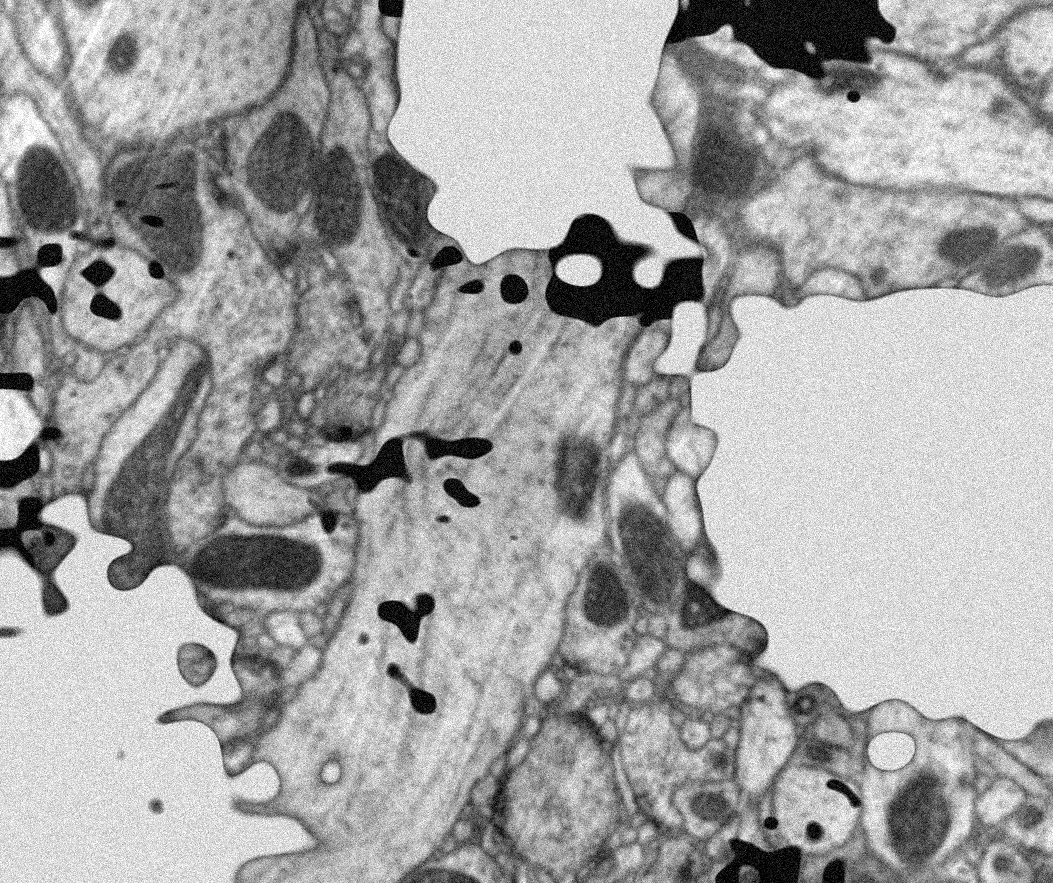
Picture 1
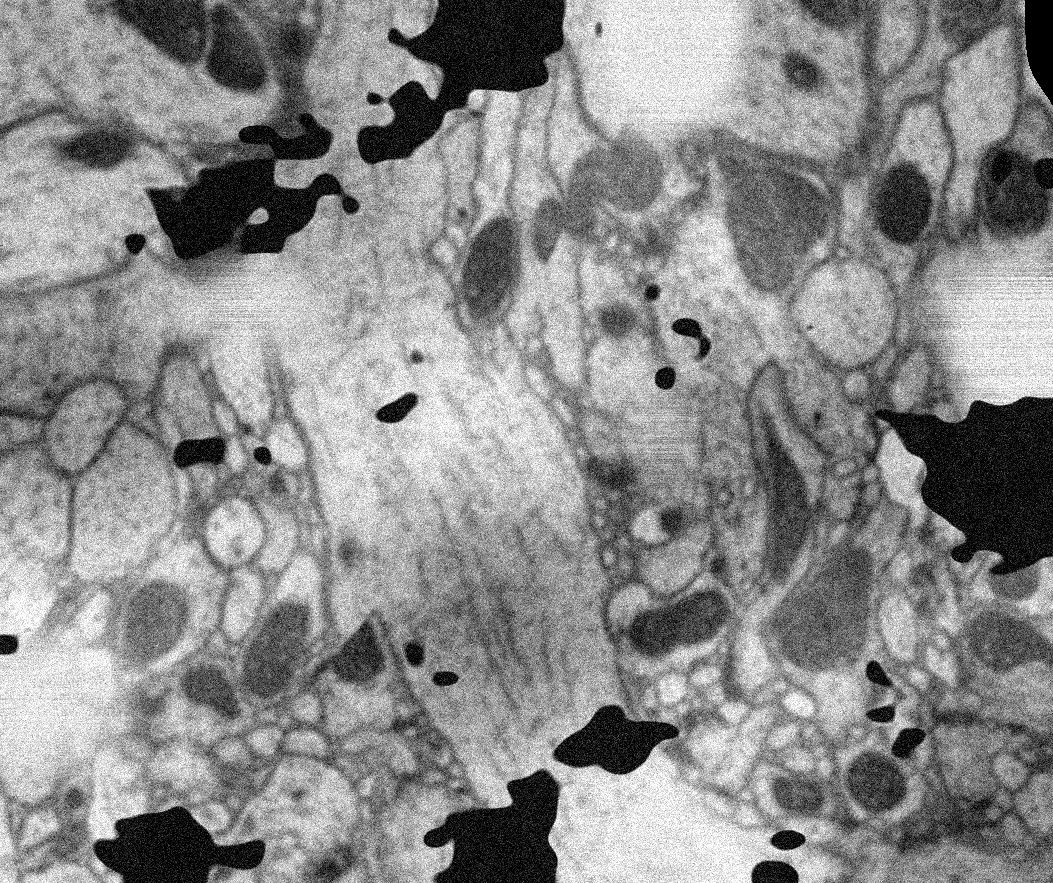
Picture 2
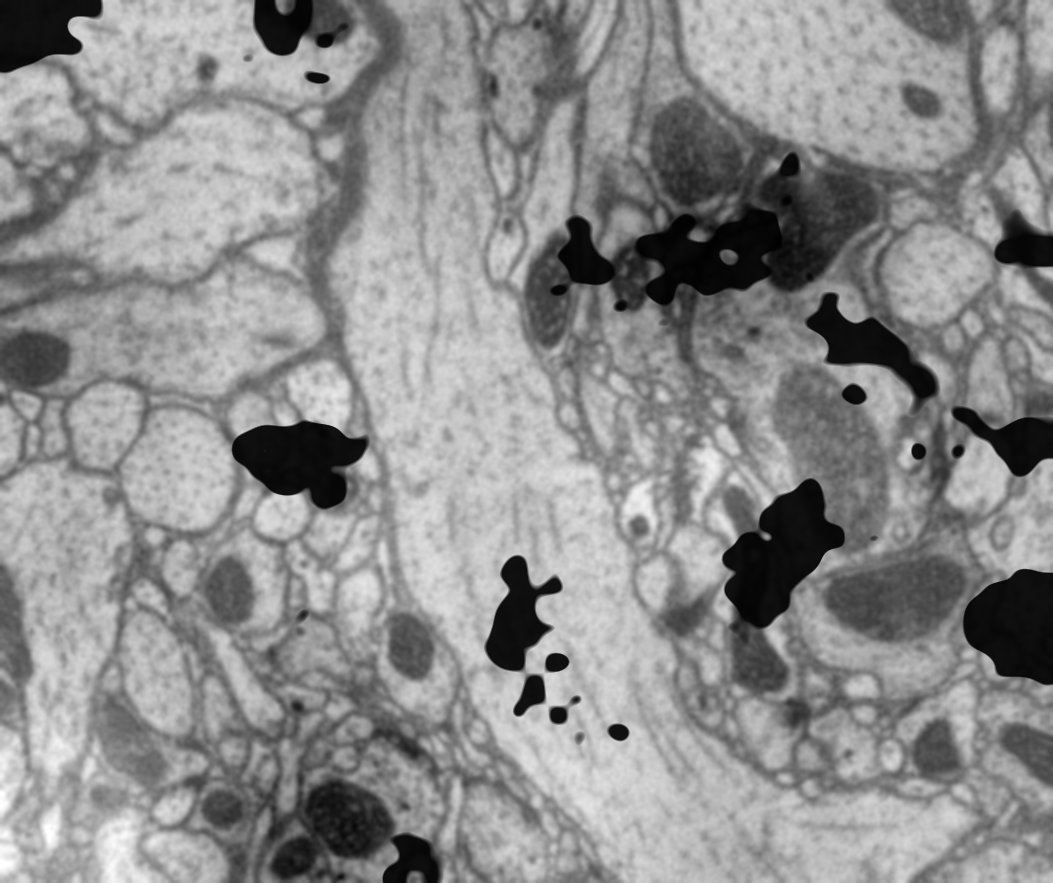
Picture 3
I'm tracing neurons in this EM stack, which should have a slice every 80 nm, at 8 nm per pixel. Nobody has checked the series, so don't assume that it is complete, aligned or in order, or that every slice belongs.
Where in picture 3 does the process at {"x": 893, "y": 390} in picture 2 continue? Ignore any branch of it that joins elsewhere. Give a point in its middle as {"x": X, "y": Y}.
{"x": 989, "y": 389}

